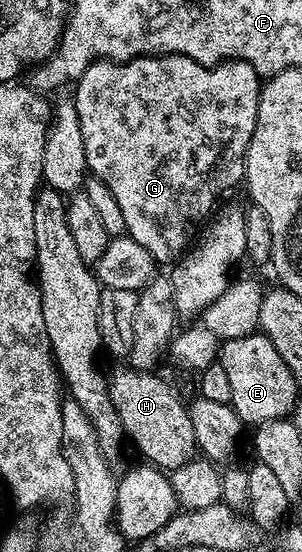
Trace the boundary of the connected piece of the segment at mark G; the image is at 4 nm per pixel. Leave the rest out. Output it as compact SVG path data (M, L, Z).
M176 53L136 57L132 61L119 63L97 59L86 67L80 80L75 82L74 102L82 127L82 138L85 140L87 172L95 180L104 181L106 187L110 187L111 193L114 194L114 200L118 202L118 207L122 211L122 220L126 223L127 236L132 237L134 243L142 243L142 247L146 247L146 251L150 251L150 255L158 263L175 262L193 244L198 230L209 220L210 214L217 208L218 202L221 200L219 197L227 189L232 189L236 184L244 181L244 156L250 147L250 139L254 135L254 127L258 119L261 84L260 74L256 73L254 67L250 67L250 63L245 61L221 61L219 65L210 66L198 63L189 57L179 57Z

